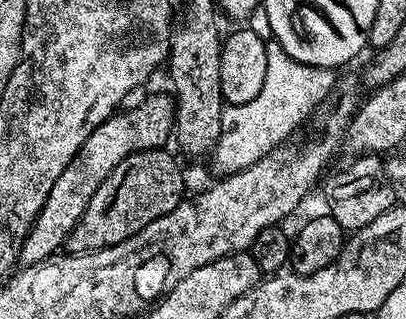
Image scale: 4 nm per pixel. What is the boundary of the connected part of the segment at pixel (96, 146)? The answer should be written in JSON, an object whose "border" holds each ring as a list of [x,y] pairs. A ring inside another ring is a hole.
{"border":[[[155,93],[144,99],[140,105],[132,109],[124,108],[116,111],[105,123],[101,123],[91,132],[89,139],[79,148],[79,153],[61,171],[57,183],[53,183],[53,191],[49,191],[49,199],[41,207],[37,219],[32,223],[29,235],[19,252],[18,262],[22,266],[36,265],[47,257],[54,256],[65,244],[67,237],[76,227],[85,207],[89,207],[89,199],[101,187],[101,183],[129,155],[142,149],[157,149],[166,146],[173,137],[175,127],[175,102],[170,96]]]}

